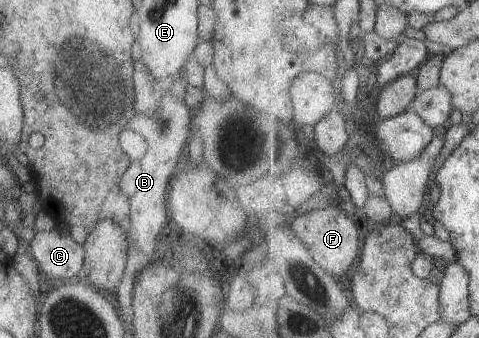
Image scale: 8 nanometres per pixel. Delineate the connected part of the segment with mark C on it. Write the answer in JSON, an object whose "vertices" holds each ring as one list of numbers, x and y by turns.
{"vertices":[[55,229,35,232,27,246,43,278,66,282,77,277,84,250,69,233,62,235]]}

